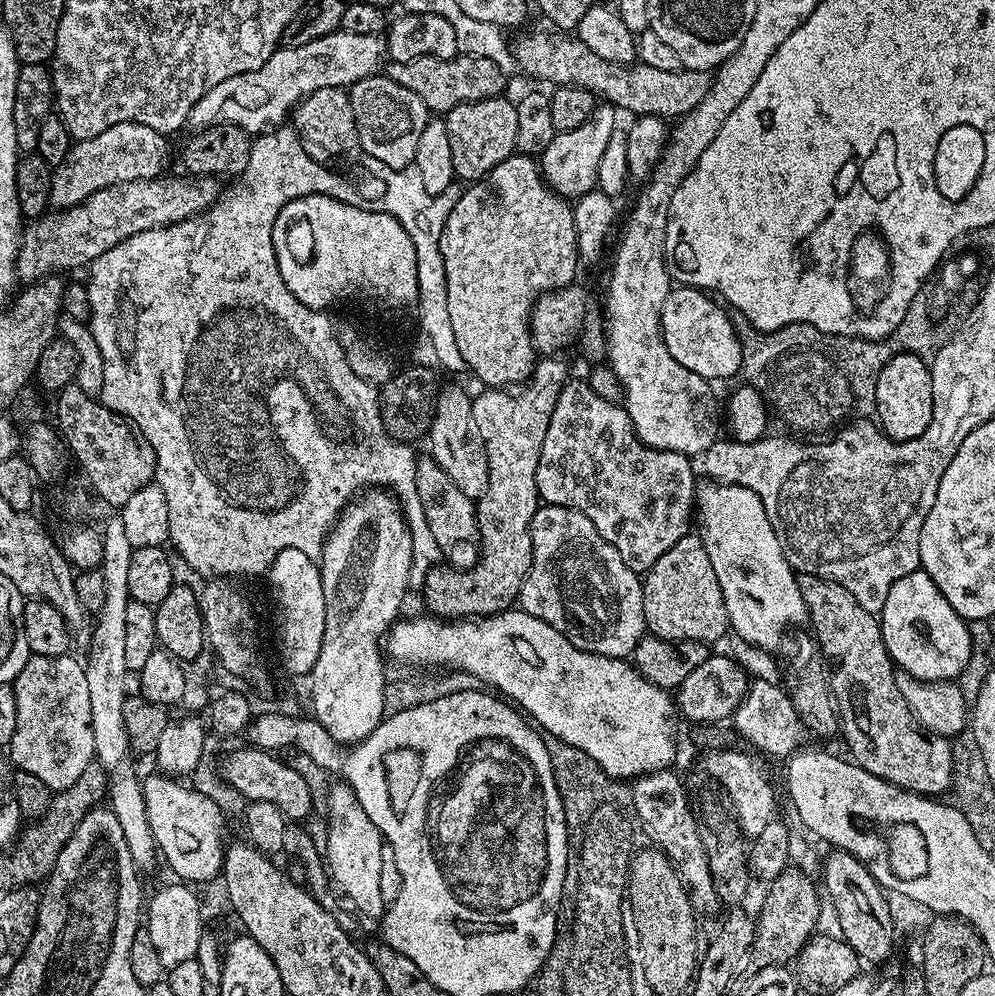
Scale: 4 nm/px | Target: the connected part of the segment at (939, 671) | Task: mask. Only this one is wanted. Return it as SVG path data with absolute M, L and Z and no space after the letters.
M923 570L906 574L906 578L898 578L894 586L890 586L890 594L886 594L886 606L878 613L880 629L884 645L893 665L899 671L908 672L919 680L929 680L935 684L952 682L964 672L968 659L972 656L972 636L968 633L969 625L956 613L954 606L946 602L946 598L934 586L934 582Z

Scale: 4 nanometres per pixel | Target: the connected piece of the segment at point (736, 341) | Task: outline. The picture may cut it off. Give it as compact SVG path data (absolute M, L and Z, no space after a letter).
M678 286L668 293L664 310L660 315L660 329L664 331L664 341L670 354L682 366L698 374L704 380L717 382L738 374L742 368L742 345L731 320L731 315L706 292L697 288Z

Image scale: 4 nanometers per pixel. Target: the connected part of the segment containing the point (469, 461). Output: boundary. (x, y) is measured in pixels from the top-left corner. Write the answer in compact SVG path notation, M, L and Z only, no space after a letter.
M456 386L443 387L435 400L428 441L430 440L430 455L446 470L454 484L465 496L477 500L489 485L489 459L486 458L482 434L474 421L472 401L471 395L468 396Z

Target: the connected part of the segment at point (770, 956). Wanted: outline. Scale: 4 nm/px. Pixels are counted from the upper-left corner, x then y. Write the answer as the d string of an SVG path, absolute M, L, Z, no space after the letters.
M784 871L778 879L771 881L768 897L760 908L760 918L755 921L756 936L752 948L748 952L747 963L753 969L765 968L771 964L787 965L795 961L817 931L820 921L820 905L822 896L816 893L807 871Z

